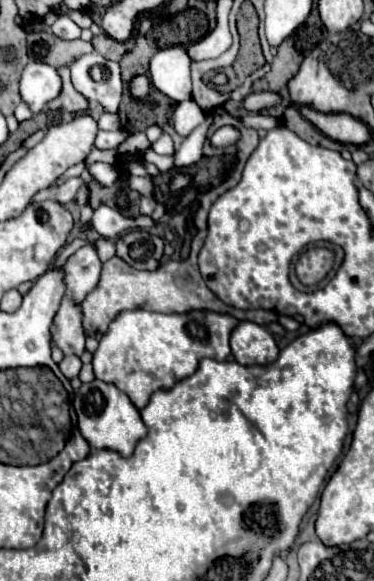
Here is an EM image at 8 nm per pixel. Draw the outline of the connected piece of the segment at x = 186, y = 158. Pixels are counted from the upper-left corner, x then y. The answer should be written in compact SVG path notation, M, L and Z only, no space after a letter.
M207 116L201 126L197 126L181 144L181 148L175 152L175 168L185 168L195 164L203 156L203 144L207 138L207 130L211 126L211 118Z

